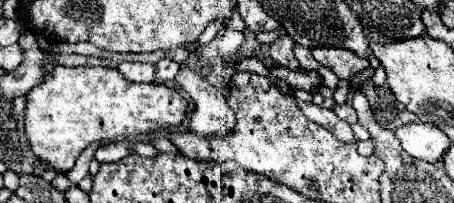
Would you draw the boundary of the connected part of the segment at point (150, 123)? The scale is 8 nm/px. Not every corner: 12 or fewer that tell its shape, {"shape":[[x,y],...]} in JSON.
{"shape":[[57,65],[27,93],[31,151],[67,173],[93,141],[185,119],[167,85]]}

